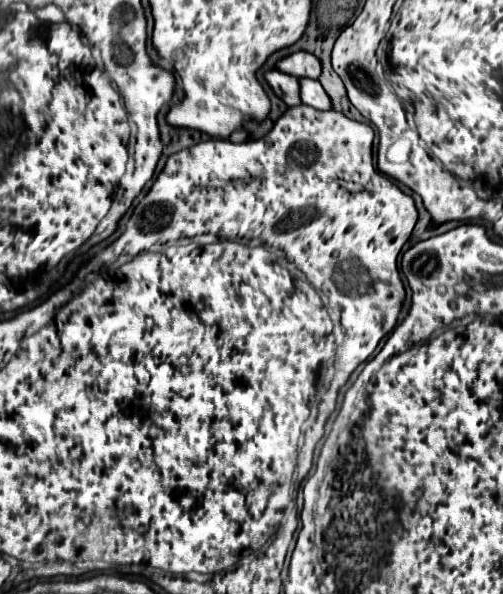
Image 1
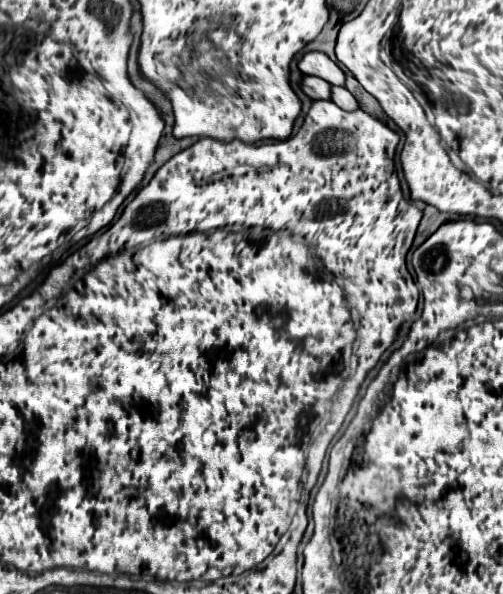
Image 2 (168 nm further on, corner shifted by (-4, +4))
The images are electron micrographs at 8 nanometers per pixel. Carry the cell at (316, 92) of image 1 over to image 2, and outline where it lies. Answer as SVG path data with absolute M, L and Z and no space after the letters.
M332 86L330 88L330 100L340 106L342 110L356 110L358 104L356 104L356 98L342 86Z

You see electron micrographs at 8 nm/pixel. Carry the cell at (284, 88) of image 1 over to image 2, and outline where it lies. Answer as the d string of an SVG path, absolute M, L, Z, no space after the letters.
M304 76L300 84L300 90L312 100L328 100L328 88L330 84L316 76Z

